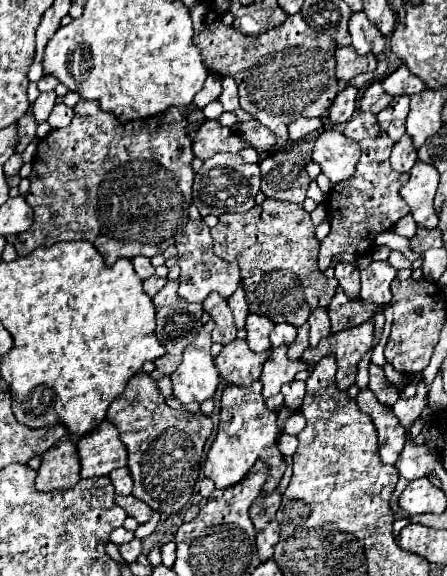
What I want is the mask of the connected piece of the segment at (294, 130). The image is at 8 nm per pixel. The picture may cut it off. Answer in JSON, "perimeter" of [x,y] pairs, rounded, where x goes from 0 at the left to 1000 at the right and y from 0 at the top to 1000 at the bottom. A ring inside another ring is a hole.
{"perimeter":[[[671,203],[662,210],[649,214],[644,220],[644,234],[649,234],[649,245],[667,245],[676,238],[685,238],[689,231],[698,231],[702,224],[720,220],[720,207],[685,207],[685,203]]]}

